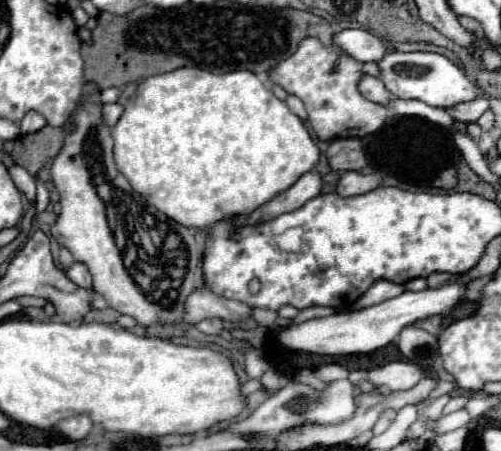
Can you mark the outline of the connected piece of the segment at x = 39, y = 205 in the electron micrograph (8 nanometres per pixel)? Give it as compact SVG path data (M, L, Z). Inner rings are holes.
M36 176L36 212L44 212L48 202L50 202L50 194L48 194L44 182Z

